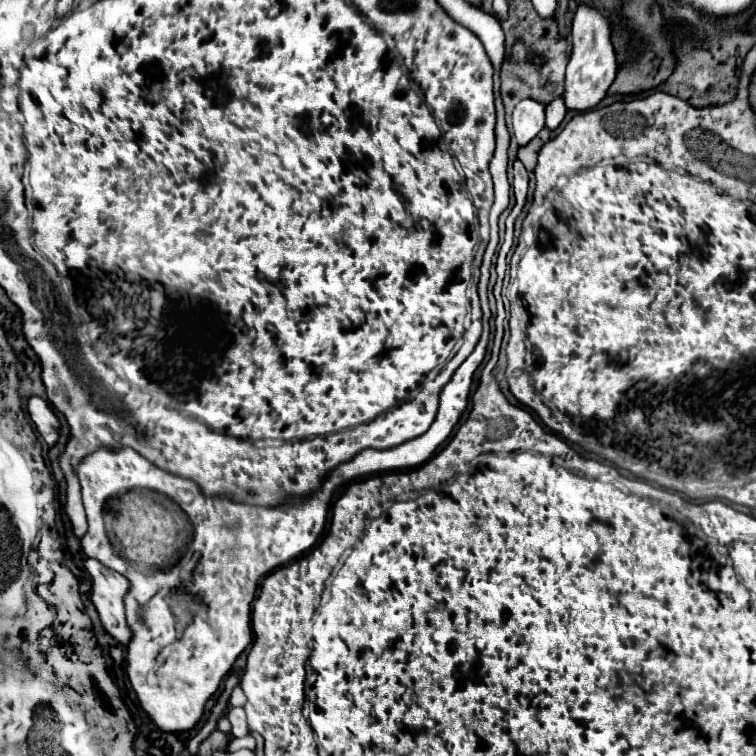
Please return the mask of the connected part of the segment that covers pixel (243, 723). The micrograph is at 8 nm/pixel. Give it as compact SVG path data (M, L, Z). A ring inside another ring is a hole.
M233 707L227 717L229 717L229 721L231 721L231 731L237 731L237 737L249 735L247 717L245 717L245 711L243 711L241 707Z

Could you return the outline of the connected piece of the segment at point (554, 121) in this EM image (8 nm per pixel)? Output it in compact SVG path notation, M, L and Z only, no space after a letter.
M555 97L547 107L545 107L545 125L549 127L549 129L557 129L557 125L563 121L563 117L565 117L565 113L567 113L567 107L565 107L565 101L563 101L563 97Z

